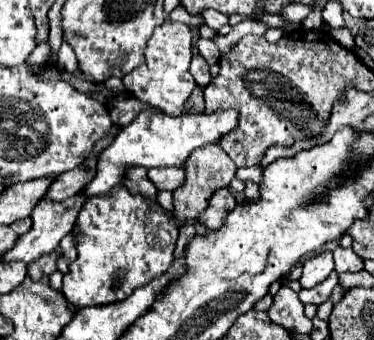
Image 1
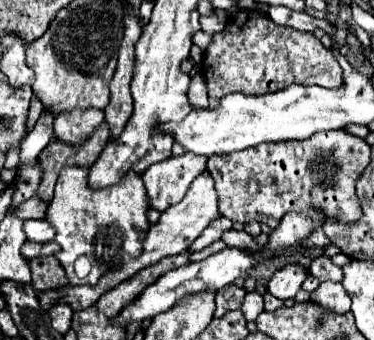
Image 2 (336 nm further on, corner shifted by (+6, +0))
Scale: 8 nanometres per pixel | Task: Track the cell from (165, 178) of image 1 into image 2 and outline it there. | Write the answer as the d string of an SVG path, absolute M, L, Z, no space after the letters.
M186 153L182 157L170 157L146 169L142 181L146 185L150 209L162 213L170 205L178 203L190 187L190 181L206 171L206 161L208 157L204 155Z

